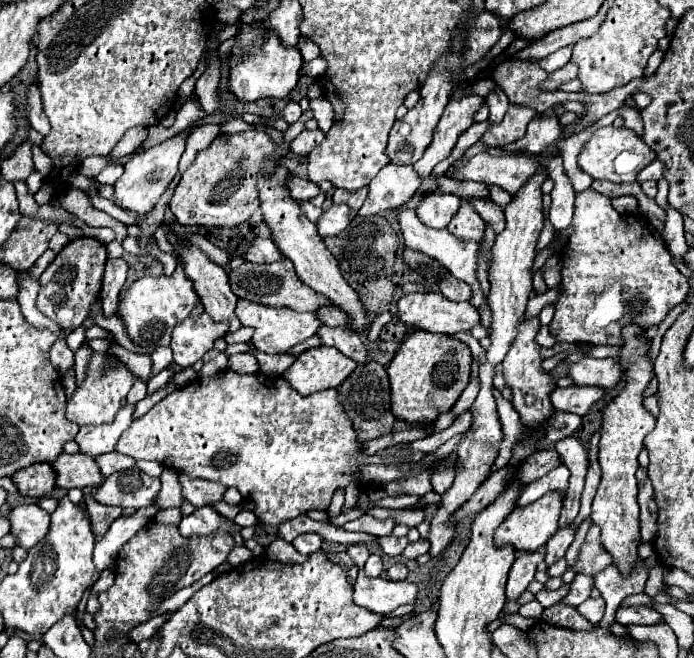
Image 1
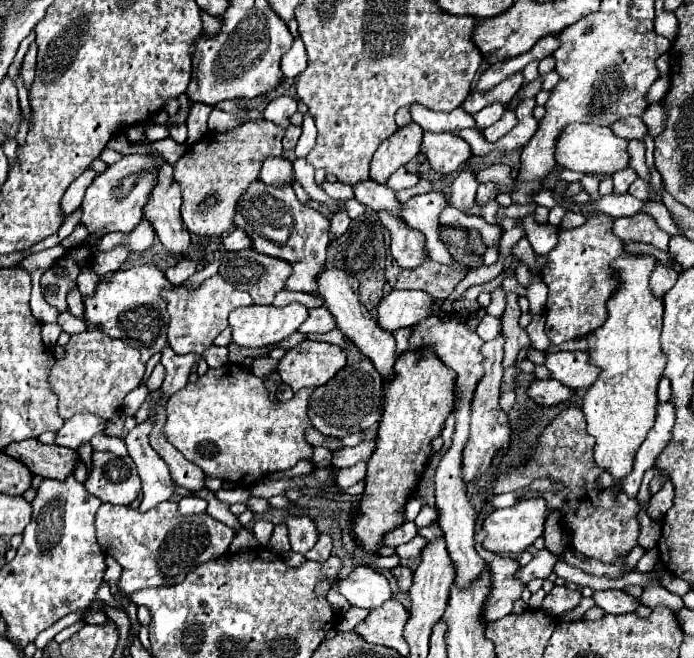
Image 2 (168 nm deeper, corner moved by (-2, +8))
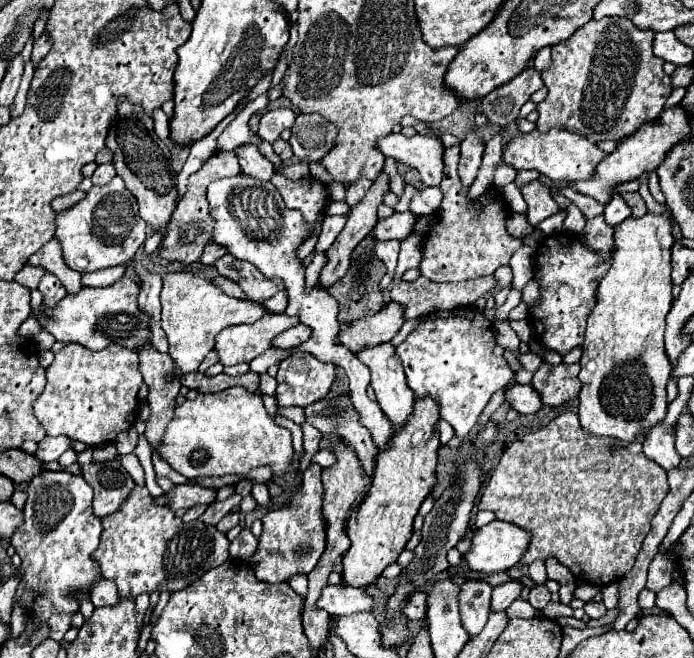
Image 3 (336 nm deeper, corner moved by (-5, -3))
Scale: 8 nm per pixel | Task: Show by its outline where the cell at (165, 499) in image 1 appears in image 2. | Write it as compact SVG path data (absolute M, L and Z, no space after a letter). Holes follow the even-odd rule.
M203 488L193 495L203 498L208 502L208 514L214 519L223 522L235 531L243 528L243 526L238 522L238 517L230 512L230 505L219 501L214 493L207 488Z

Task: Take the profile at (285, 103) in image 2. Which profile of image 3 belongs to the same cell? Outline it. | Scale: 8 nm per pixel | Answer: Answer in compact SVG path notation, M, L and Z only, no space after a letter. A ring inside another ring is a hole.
M273 109L267 111L259 121L259 137L263 137L269 143L275 143L283 129L289 129L295 123L295 113L291 109Z

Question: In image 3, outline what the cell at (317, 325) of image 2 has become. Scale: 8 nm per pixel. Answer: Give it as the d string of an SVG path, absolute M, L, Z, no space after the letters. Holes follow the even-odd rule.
M299 323L295 327L291 327L289 331L283 331L283 335L279 335L273 343L273 347L297 347L299 343L307 341L311 337L311 327Z

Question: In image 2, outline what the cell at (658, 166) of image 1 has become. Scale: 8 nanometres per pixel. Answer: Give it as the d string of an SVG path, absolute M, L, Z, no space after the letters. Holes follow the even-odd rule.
M624 168L620 172L612 174L612 182L614 182L614 192L612 194L626 194L628 186L636 180L636 172L632 168Z

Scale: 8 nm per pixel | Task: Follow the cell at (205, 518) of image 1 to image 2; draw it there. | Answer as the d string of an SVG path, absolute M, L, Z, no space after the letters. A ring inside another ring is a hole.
M190 496L190 498L182 498L180 500L180 514L188 516L188 514L202 514L206 512L206 500L198 498L198 496Z

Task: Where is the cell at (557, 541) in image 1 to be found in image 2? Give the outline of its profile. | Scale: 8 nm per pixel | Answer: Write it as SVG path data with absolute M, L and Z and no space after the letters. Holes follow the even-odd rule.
M544 548L544 550L536 552L534 558L532 558L526 566L518 568L516 578L518 578L522 584L528 584L528 582L534 580L534 578L548 578L556 562L558 562L558 556L550 554L550 552Z

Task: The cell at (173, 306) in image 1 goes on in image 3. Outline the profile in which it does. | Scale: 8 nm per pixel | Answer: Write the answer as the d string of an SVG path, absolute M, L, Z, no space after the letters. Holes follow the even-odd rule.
M121 277L109 287L83 287L75 295L67 295L57 307L45 307L45 313L53 321L41 321L41 327L55 335L57 341L63 343L79 343L87 349L99 351L113 343L119 343L137 353L143 343L151 343L151 315L139 309L137 295L141 285L129 277Z

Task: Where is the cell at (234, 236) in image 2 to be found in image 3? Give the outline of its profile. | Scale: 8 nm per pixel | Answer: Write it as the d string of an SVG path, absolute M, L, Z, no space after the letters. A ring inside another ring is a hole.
M209 243L207 249L203 251L203 257L201 257L199 261L203 261L205 265L213 265L213 263L215 263L217 259L221 259L225 253L229 253L227 247L219 247L217 243Z

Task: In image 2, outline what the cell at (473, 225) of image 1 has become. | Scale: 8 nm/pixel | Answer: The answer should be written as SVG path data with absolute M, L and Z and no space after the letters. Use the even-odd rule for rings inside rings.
M474 168L460 170L458 176L452 182L452 206L462 210L462 212L466 212L474 204L476 190L478 190L476 170Z

